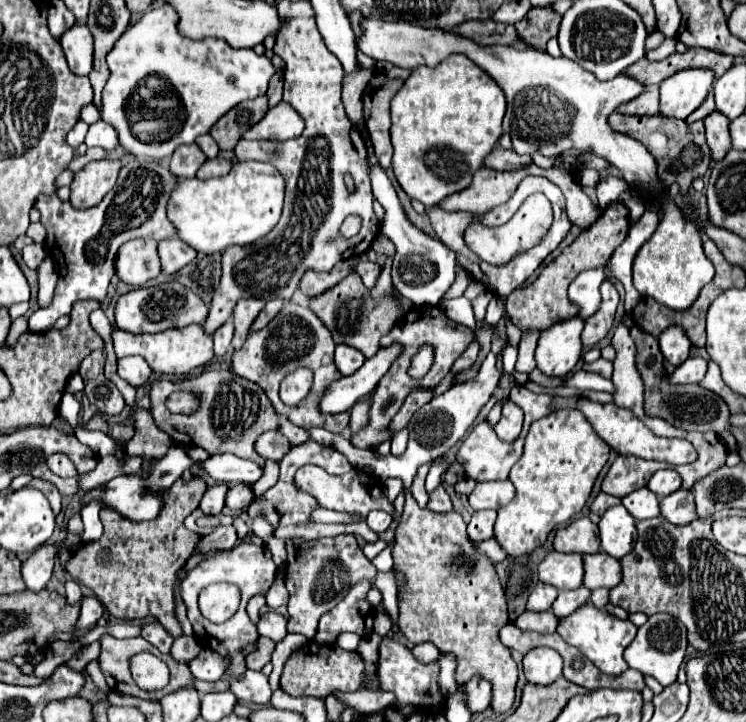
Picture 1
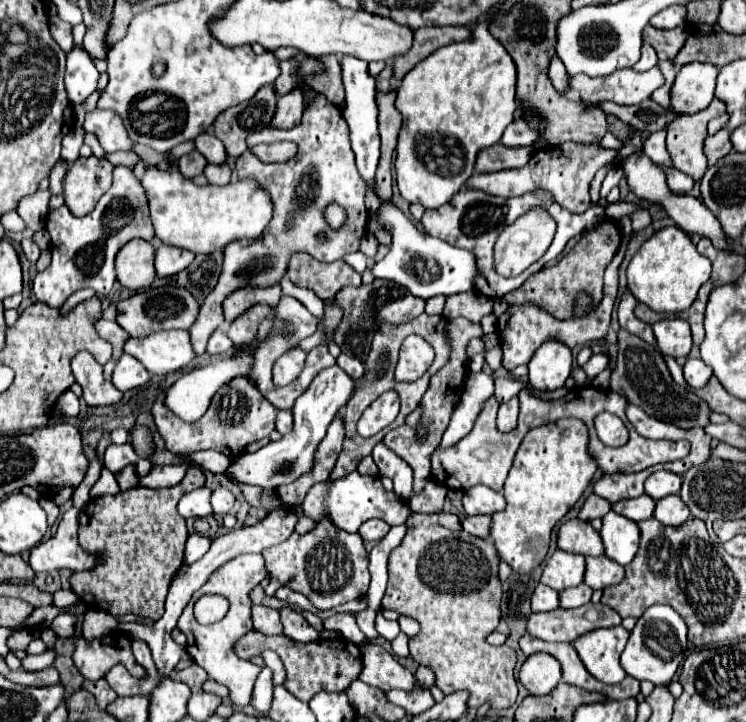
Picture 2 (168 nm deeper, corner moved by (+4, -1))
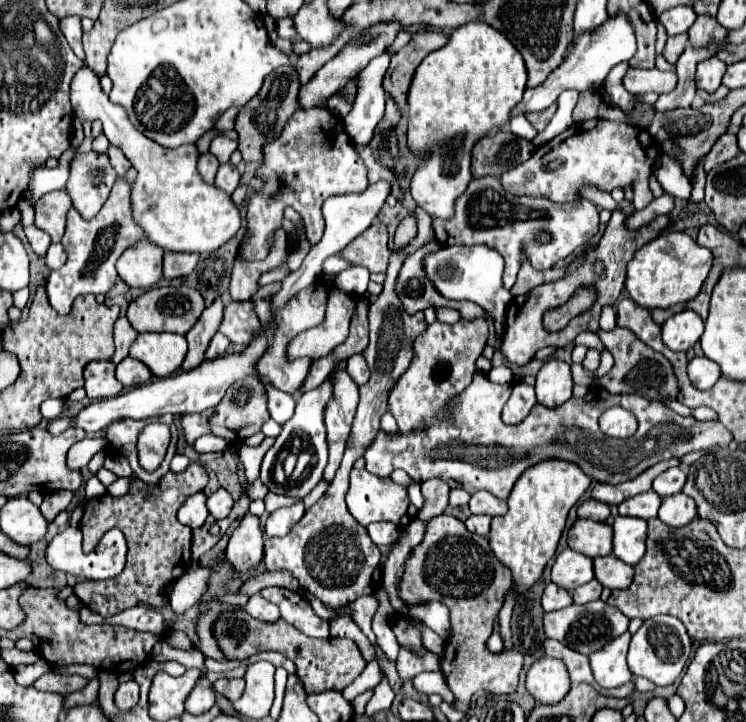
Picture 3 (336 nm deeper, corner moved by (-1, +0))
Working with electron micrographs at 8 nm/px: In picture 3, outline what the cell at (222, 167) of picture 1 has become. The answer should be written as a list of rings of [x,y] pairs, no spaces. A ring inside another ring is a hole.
[[[225,163],[225,165],[219,165],[219,171],[217,171],[217,177],[215,177],[215,187],[223,189],[225,193],[233,193],[235,187],[239,185],[239,171],[235,165],[231,163]]]

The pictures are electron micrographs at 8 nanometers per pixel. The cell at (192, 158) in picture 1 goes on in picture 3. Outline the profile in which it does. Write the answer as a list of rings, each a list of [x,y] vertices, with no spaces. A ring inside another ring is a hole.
[[[203,153],[199,155],[199,161],[197,161],[197,169],[203,177],[205,183],[213,183],[215,181],[215,173],[217,173],[217,167],[219,167],[219,161],[211,155],[211,153]]]

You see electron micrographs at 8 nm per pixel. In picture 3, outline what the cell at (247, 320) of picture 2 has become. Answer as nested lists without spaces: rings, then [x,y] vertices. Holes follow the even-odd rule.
[[[231,301],[225,307],[225,319],[219,331],[235,345],[249,345],[259,325],[261,323],[253,311],[253,301]]]

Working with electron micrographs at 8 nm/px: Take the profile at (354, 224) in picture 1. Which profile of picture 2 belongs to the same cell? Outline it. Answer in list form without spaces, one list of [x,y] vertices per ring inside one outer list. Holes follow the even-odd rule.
[[[294,252],[288,260],[288,278],[296,286],[304,286],[316,292],[322,300],[330,300],[344,286],[360,286],[362,276],[348,268],[342,260],[322,264],[306,253]]]

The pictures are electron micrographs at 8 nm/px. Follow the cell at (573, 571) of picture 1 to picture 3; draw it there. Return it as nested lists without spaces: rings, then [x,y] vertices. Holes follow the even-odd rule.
[[[569,547],[561,551],[551,569],[551,581],[559,587],[573,591],[583,583],[593,579],[593,559],[571,551]]]

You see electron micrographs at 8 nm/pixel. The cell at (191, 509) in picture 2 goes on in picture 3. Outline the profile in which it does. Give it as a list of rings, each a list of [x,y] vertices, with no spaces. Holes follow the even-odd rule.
[[[195,493],[195,495],[191,495],[191,497],[181,505],[181,509],[179,509],[179,521],[181,521],[183,525],[189,525],[191,529],[201,527],[201,525],[205,523],[207,515],[209,515],[209,511],[207,511],[207,507],[205,507],[205,501],[207,501],[205,493]]]

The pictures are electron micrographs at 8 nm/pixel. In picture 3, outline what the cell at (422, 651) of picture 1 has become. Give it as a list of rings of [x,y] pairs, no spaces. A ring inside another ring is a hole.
[[[431,671],[431,673],[419,673],[417,677],[413,677],[413,685],[417,691],[425,693],[425,695],[431,695],[431,693],[437,693],[441,695],[447,703],[453,701],[453,693],[449,691],[441,671]]]

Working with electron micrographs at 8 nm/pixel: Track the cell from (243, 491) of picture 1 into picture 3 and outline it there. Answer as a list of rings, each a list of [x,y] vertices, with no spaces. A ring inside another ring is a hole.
[[[219,487],[213,495],[209,495],[207,499],[207,509],[209,513],[219,521],[219,519],[225,519],[229,513],[231,513],[231,507],[233,507],[233,497],[227,489]]]

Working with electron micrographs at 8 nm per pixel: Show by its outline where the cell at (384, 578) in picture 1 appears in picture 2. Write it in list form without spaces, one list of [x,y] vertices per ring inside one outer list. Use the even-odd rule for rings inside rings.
[[[401,615],[398,619],[399,626],[409,638],[414,637],[420,630],[419,624],[412,618]]]

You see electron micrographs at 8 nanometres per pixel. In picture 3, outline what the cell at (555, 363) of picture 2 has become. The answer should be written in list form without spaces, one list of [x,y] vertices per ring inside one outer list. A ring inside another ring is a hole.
[[[561,359],[545,361],[537,373],[535,383],[537,403],[545,407],[557,407],[567,399],[571,399],[571,391],[573,391],[571,365],[567,365]]]

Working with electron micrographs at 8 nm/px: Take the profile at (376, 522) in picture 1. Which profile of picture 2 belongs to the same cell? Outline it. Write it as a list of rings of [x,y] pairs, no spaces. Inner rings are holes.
[[[372,518],[368,522],[364,522],[358,530],[358,534],[364,538],[364,540],[382,540],[386,534],[388,534],[388,524],[384,520],[378,520],[378,518]]]

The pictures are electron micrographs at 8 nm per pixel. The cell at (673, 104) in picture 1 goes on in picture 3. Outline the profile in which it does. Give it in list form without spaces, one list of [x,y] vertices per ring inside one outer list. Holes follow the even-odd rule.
[[[711,57],[711,59],[705,59],[697,65],[697,75],[695,75],[695,83],[697,83],[697,89],[703,89],[707,93],[715,93],[721,85],[721,77],[725,73],[725,63],[719,61],[717,57]]]

